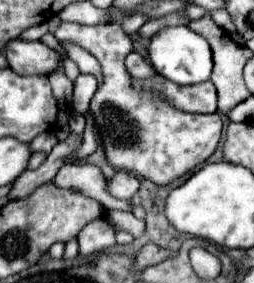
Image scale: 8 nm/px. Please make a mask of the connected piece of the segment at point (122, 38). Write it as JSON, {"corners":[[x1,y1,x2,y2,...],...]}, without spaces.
{"corners":[[62,22,54,36,62,46,74,44,88,50,102,64,104,82,90,102,90,112,94,114,96,126,100,130,106,160,116,170,128,170,158,186,168,186,214,154,222,136,222,120,218,112,180,112,170,104,164,104,164,100,158,96,142,96,132,90,130,74,124,68,124,58,132,52,132,42,118,22,98,26]]}

